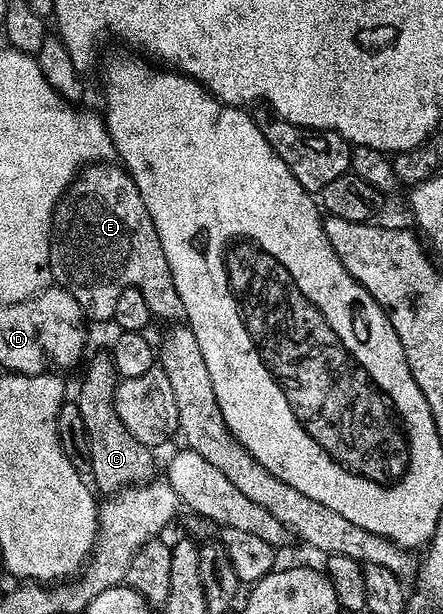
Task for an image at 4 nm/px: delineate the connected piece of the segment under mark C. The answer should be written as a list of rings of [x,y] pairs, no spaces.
[[[107,352],[100,353],[88,365],[88,370],[84,373],[84,382],[80,385],[80,397],[75,398],[78,411],[81,412],[82,423],[88,432],[88,441],[90,449],[90,459],[92,460],[91,480],[96,480],[95,488],[101,489],[101,494],[111,495],[119,490],[129,487],[135,487],[145,484],[157,476],[156,461],[152,458],[153,450],[147,445],[138,443],[138,439],[134,439],[134,435],[130,435],[130,431],[126,431],[126,427],[122,423],[122,419],[118,419],[118,411],[116,410],[116,386],[118,384],[118,374],[111,356]]]

